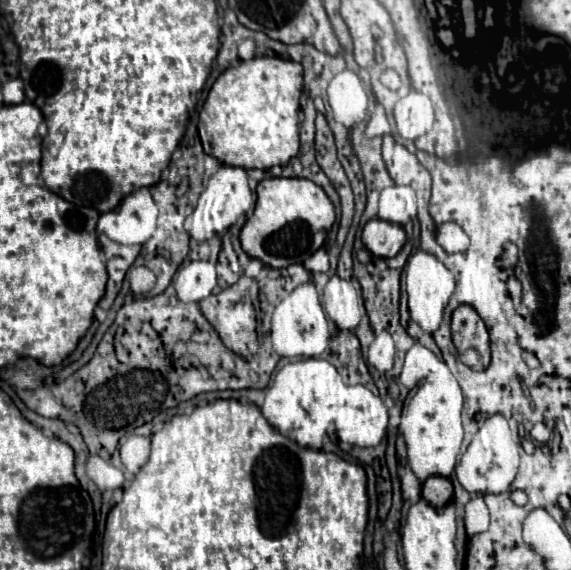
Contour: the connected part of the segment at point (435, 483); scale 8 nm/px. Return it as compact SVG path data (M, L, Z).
M430 476L422 484L422 498L428 500L434 508L442 508L452 500L452 484L444 476Z

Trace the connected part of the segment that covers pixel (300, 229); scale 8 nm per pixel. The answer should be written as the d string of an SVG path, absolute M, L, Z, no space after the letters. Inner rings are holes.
M266 178L256 188L256 208L240 230L244 252L270 268L302 264L324 244L336 212L326 192L306 178Z

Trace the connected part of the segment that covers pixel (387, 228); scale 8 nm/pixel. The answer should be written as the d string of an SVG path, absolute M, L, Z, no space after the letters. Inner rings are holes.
M374 218L364 226L364 246L380 258L394 258L406 242L406 232L402 226Z

